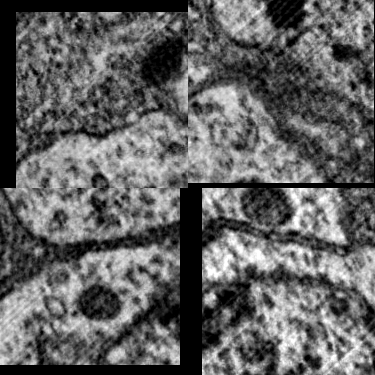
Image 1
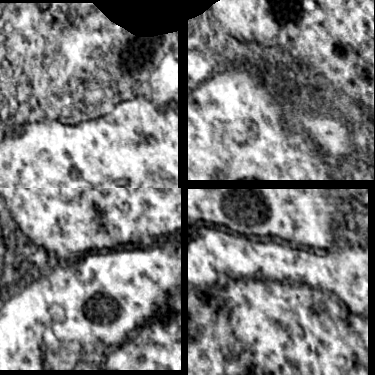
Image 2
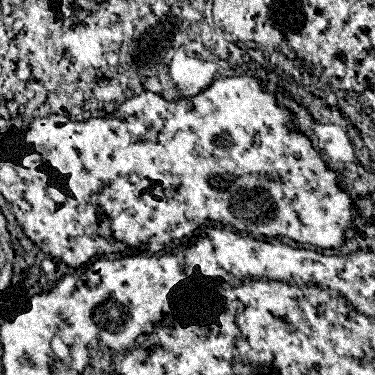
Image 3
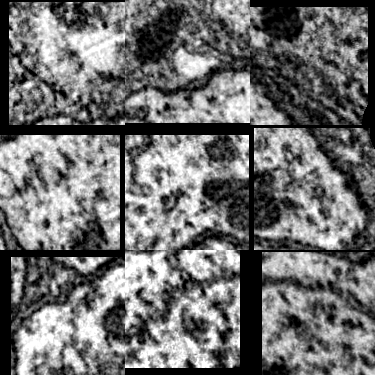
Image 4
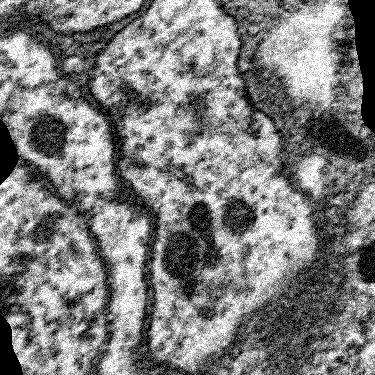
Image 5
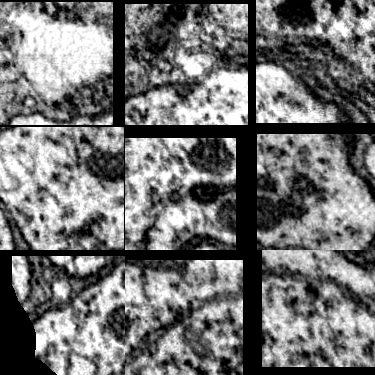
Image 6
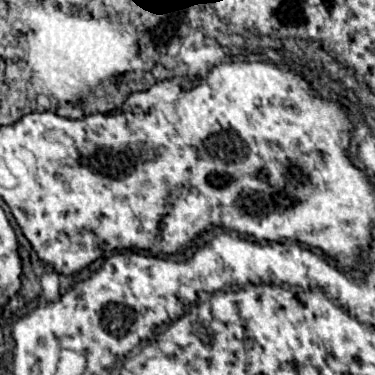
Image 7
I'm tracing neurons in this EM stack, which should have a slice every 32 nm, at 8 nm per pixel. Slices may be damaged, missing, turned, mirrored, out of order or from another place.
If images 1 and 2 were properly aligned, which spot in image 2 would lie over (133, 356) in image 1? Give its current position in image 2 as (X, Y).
(134, 362)

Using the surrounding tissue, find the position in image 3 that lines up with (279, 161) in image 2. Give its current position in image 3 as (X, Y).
(280, 169)

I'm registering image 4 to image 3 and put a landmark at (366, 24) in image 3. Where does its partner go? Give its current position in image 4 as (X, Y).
(358, 31)

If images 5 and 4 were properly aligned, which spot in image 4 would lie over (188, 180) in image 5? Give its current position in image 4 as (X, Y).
(178, 195)

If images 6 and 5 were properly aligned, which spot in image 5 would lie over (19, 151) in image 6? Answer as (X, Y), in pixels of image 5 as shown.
(199, 17)

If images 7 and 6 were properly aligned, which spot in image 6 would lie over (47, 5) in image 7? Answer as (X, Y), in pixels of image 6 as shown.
(34, 7)

